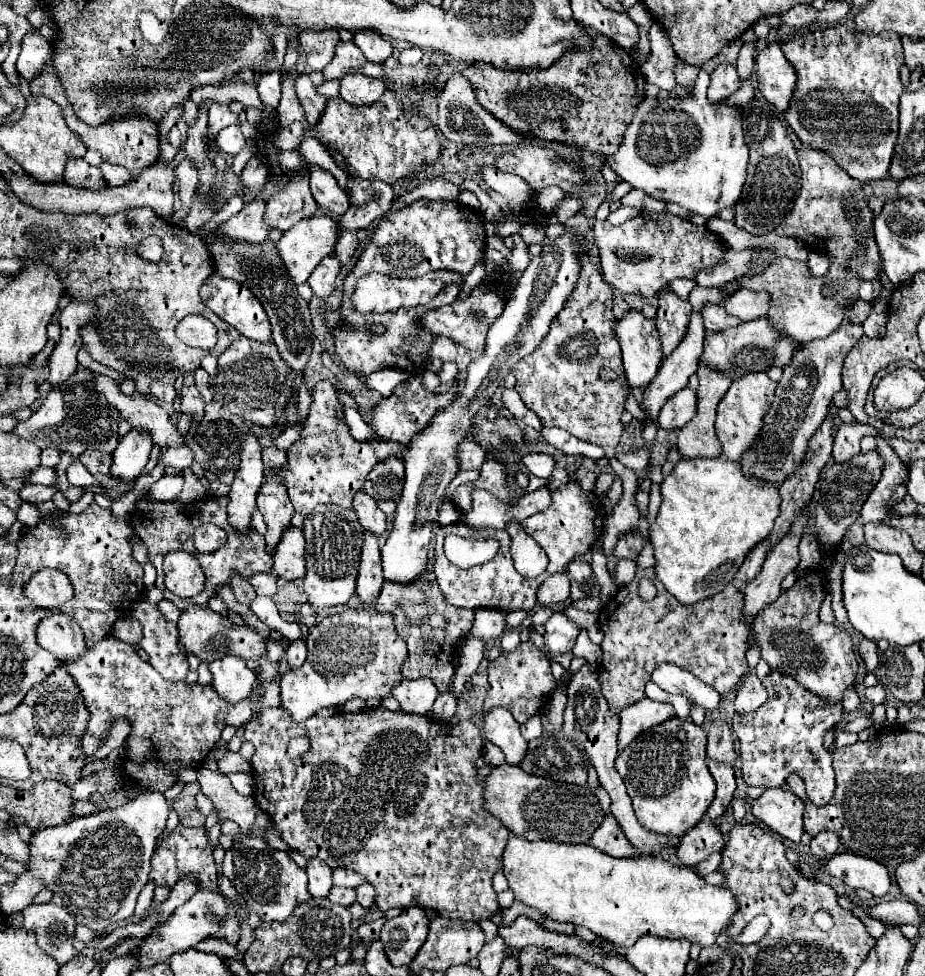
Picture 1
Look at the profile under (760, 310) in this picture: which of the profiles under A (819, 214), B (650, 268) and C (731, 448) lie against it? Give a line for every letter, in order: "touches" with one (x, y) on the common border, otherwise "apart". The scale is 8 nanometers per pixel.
A: touches (761, 290)
B: apart
C: apart

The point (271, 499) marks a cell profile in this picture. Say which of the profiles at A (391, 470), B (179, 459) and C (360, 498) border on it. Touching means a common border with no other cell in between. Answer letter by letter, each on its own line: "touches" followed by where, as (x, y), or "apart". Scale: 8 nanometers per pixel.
A: apart
B: apart
C: apart

